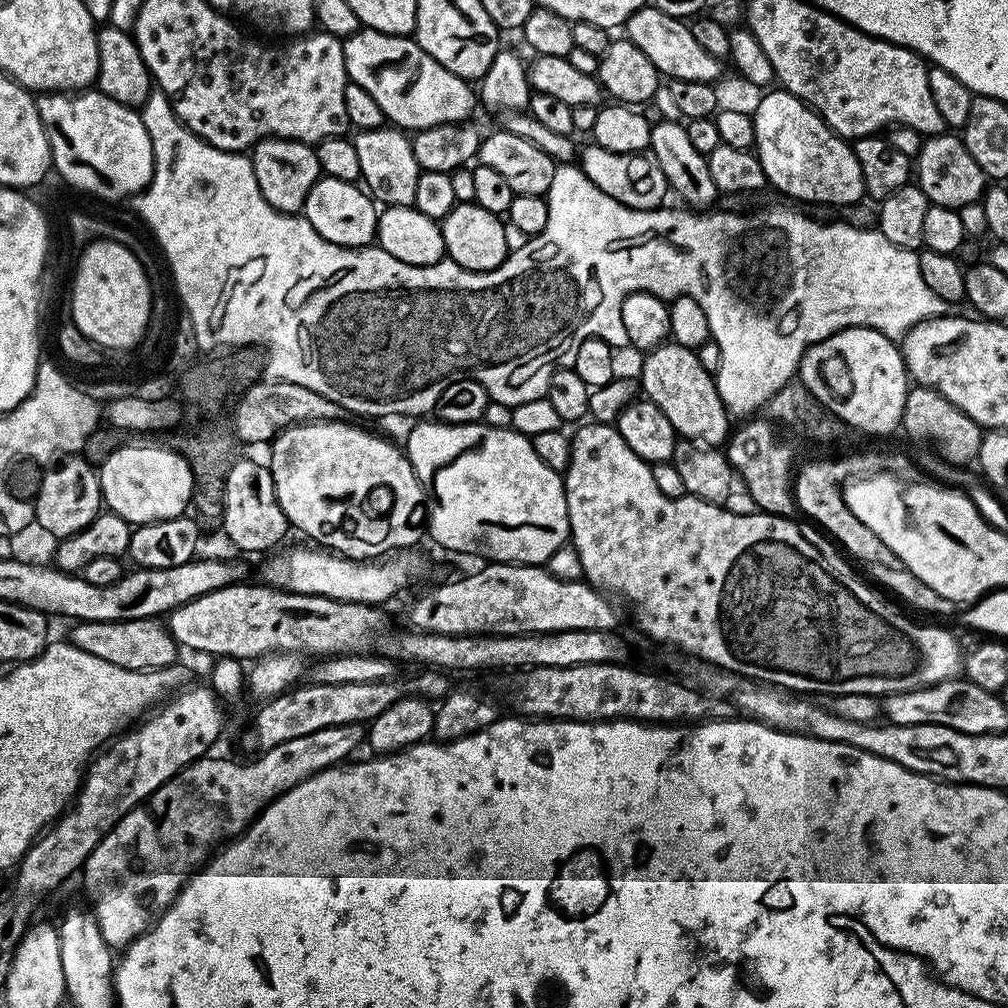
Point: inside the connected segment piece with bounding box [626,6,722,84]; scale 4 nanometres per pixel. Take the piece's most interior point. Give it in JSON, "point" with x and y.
{"point":[668,41]}

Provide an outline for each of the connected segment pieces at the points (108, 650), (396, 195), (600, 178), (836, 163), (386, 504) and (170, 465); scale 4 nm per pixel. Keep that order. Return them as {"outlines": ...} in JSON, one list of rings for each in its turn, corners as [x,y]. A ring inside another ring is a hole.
{"outlines":[[[[156,618],[114,622],[86,620],[73,623],[71,627],[70,642],[78,646],[78,650],[86,650],[86,654],[94,654],[94,658],[102,658],[102,662],[114,662],[114,666],[122,666],[126,670],[149,672],[152,668],[168,668],[178,660],[176,640],[168,631],[167,623]]],[[[385,126],[365,132],[357,131],[355,135],[360,180],[368,195],[389,208],[413,207],[422,170],[418,166],[418,158],[414,158],[409,133],[395,126]]],[[[594,142],[581,149],[578,156],[579,167],[588,178],[604,194],[610,195],[615,201],[622,202],[623,205],[632,209],[654,209],[661,207],[665,203],[666,194],[670,189],[668,179],[658,165],[658,160],[654,157],[651,149],[647,148],[641,152],[631,152],[622,154],[621,152],[608,151],[598,147]]],[[[768,90],[756,104],[756,112],[751,113],[754,122],[754,138],[756,139],[754,151],[760,159],[764,171],[765,181],[772,184],[780,192],[793,196],[799,202],[809,204],[856,204],[860,199],[865,199],[866,193],[862,182],[862,166],[858,166],[858,158],[854,154],[852,144],[839,136],[816,113],[813,108],[803,104],[794,94],[783,90]]],[[[343,419],[317,420],[315,424],[295,424],[271,441],[270,467],[278,506],[286,514],[289,525],[309,536],[309,541],[341,556],[361,562],[380,558],[397,550],[408,550],[426,536],[426,489],[414,474],[407,455],[388,440],[344,424]]],[[[132,444],[129,448],[116,448],[105,458],[104,465],[99,465],[98,475],[103,507],[133,526],[183,516],[192,503],[192,471],[186,458],[172,446],[159,448],[156,444]]]]}

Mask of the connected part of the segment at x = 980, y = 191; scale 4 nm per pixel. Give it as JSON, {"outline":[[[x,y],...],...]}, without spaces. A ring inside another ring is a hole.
{"outline":[[[943,132],[940,133],[939,136],[927,137],[923,141],[922,147],[916,157],[916,184],[917,187],[920,187],[920,189],[923,190],[923,193],[926,194],[929,203],[934,205],[946,206],[947,208],[954,208],[957,210],[964,205],[977,203],[983,197],[986,191],[986,177],[984,171],[980,166],[978,166],[978,162],[975,162],[974,158],[970,157],[970,152],[966,150],[963,139],[959,135],[956,135],[952,132]]]}

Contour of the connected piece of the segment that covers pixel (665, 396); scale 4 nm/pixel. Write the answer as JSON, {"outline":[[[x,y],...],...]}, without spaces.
{"outline":[[[665,342],[647,353],[643,360],[639,387],[643,395],[656,404],[666,418],[670,418],[676,433],[683,439],[705,446],[723,445],[730,435],[730,413],[718,394],[713,373],[702,366],[697,353],[681,344]]]}

